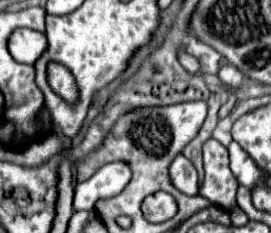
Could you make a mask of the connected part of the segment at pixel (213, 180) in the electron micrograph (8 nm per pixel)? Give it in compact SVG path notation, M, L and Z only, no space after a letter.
M207 140L203 146L203 164L205 164L205 182L199 190L211 204L221 206L223 210L237 208L237 180L229 170L229 154L223 144L217 140Z

